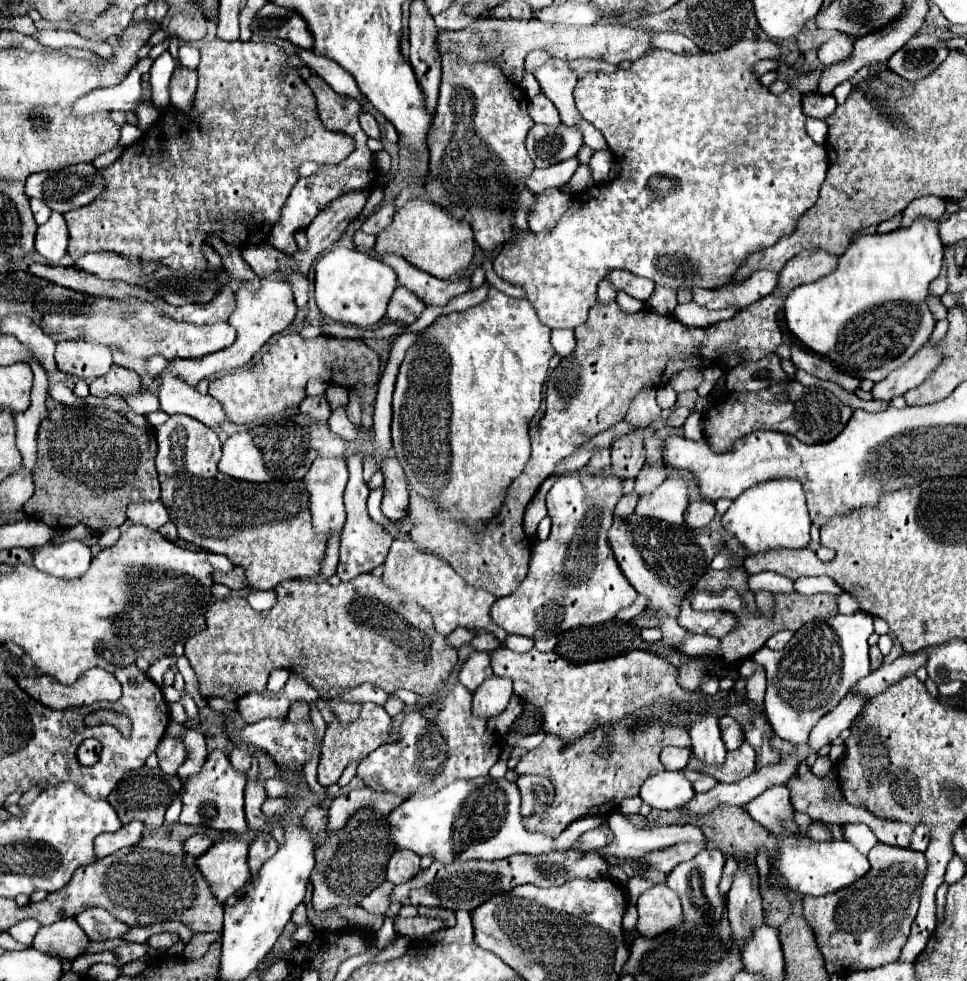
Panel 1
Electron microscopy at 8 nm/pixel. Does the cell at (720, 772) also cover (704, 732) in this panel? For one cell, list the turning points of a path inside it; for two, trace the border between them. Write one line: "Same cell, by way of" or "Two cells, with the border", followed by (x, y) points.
Two cells, with the border (692, 754), (695, 755), (695, 757), (698, 757), (698, 760), (703, 761), (704, 764), (713, 766), (725, 762), (725, 757), (728, 750)

